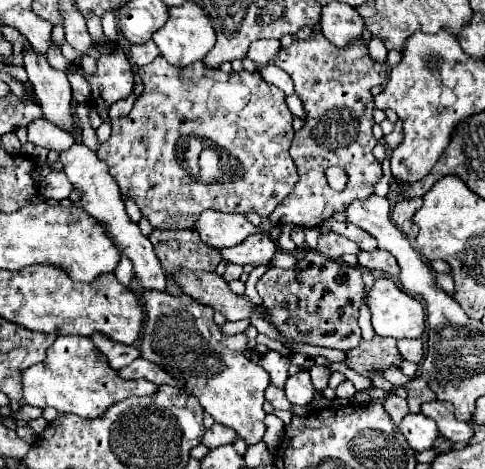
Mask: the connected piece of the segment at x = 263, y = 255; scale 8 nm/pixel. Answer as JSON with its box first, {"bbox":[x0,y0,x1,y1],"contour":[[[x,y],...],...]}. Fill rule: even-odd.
{"bbox":[220,233,278,267],"contour":[[[256,233],[232,249],[220,249],[226,261],[236,265],[250,263],[252,267],[260,267],[260,265],[268,267],[276,251],[278,251],[276,241],[266,233]]]}

